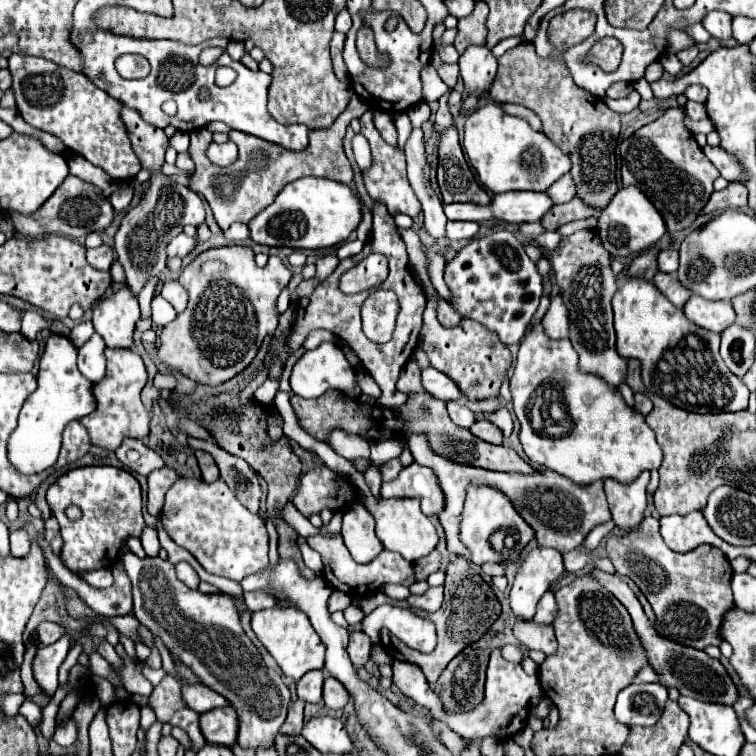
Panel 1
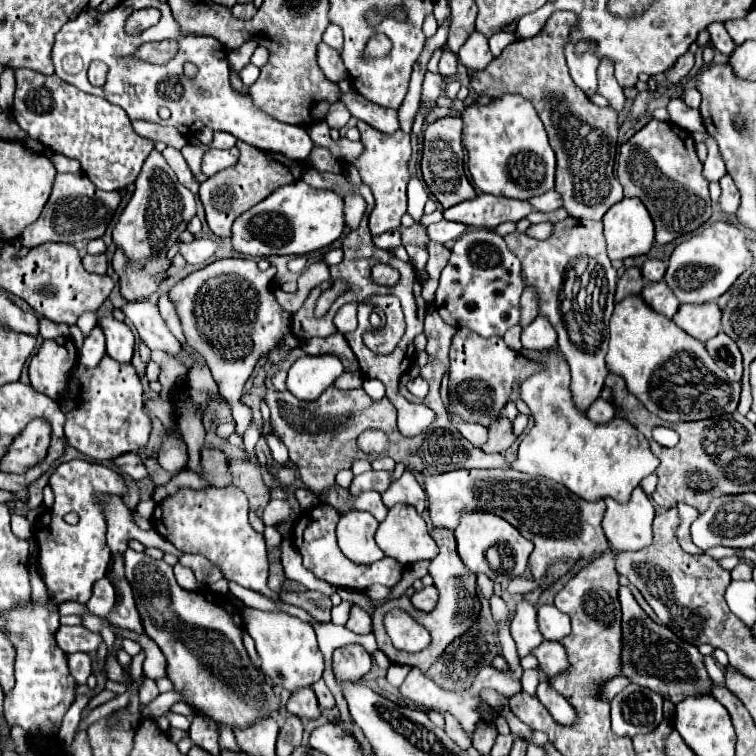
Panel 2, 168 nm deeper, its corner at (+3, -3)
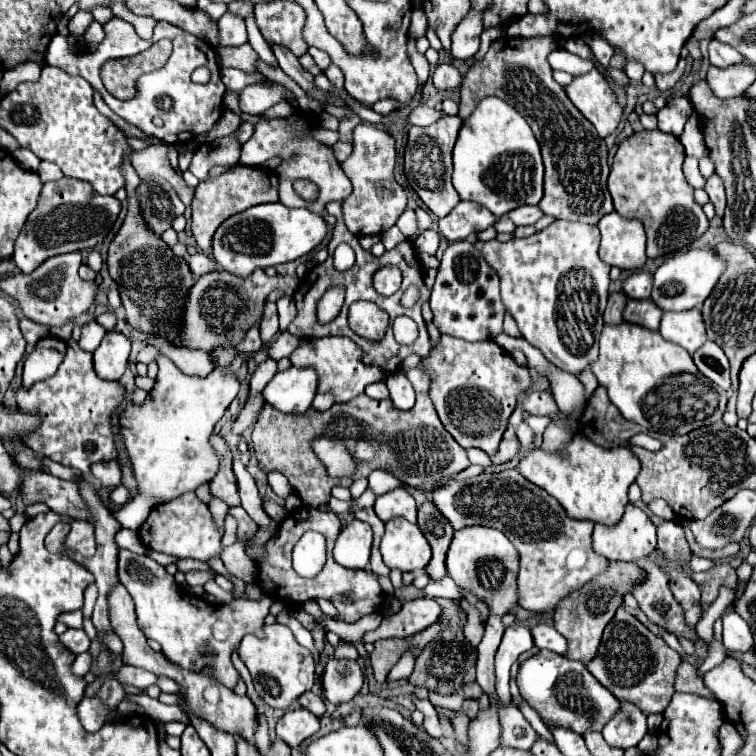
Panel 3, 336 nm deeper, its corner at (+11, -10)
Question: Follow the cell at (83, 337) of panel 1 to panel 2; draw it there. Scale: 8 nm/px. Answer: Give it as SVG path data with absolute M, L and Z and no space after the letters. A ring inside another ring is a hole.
M84 313L84 315L78 319L76 327L82 331L84 337L88 337L90 331L92 331L92 327L96 327L96 313Z

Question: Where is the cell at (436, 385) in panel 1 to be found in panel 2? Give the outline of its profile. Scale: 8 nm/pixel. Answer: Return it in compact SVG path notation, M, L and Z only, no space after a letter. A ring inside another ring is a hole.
M416 377L416 379L408 381L406 387L408 387L408 391L410 391L412 395L416 395L416 397L420 397L420 399L424 399L424 397L428 395L428 381L426 381L426 379Z

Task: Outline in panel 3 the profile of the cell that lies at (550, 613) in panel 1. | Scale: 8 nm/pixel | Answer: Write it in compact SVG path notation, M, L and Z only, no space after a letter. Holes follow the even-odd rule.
M538 624L532 628L532 636L534 636L534 644L538 648L546 648L546 650L552 650L556 654L566 654L568 650L568 642L566 638L554 630L552 626L546 626L546 624Z

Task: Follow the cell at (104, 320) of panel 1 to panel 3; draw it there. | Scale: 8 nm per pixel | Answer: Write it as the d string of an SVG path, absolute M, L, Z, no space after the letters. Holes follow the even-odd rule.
M108 332L94 352L94 372L102 380L120 380L126 370L130 340L120 332Z

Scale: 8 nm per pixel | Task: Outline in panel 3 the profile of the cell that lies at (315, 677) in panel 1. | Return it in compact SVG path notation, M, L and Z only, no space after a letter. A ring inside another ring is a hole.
M296 708L296 710L288 710L280 718L280 722L276 724L276 734L278 734L278 740L286 742L290 748L296 748L306 738L316 734L318 728L320 728L320 722L314 714L310 714L304 708Z

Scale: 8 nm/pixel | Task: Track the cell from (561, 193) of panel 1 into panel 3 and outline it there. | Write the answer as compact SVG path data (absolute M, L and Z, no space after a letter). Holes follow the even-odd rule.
M520 206L516 210L512 210L508 214L508 218L516 224L516 226L528 226L528 224L534 224L536 220L542 218L542 212L538 206Z

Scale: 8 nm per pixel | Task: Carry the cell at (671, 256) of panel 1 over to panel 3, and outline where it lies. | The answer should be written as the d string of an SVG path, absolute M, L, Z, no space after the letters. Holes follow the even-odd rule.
M634 272L632 276L626 278L622 292L628 298L636 298L636 300L644 300L650 296L652 290L652 274L648 272Z

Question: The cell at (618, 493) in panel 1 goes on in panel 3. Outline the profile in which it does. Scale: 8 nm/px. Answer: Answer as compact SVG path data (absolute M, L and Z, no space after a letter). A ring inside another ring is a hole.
M628 504L616 526L594 526L592 548L610 562L636 562L648 558L656 548L656 526L646 512Z

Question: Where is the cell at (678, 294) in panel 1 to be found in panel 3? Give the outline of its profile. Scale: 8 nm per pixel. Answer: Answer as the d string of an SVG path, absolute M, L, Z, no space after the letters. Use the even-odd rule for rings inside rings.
M628 300L624 308L624 322L658 330L662 314L664 312L658 306L654 306L652 300Z

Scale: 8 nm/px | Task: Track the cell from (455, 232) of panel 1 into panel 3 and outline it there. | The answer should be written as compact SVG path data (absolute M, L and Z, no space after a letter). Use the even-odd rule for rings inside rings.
M424 230L416 240L414 240L414 246L420 250L420 252L426 252L426 254L436 254L438 250L438 242L440 242L440 236L432 230Z

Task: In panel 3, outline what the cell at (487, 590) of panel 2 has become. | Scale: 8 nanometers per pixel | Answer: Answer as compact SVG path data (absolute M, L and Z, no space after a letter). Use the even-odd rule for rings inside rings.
M466 600L460 601L460 605L467 612L467 623L464 626L465 638L473 648L476 648L484 634L484 625L481 625L484 621L481 619L477 609Z

